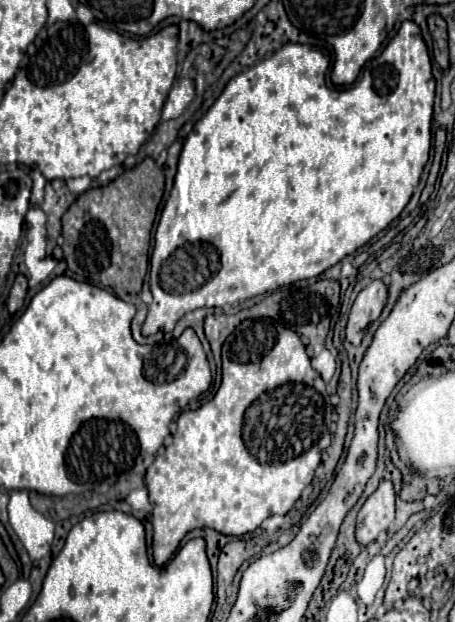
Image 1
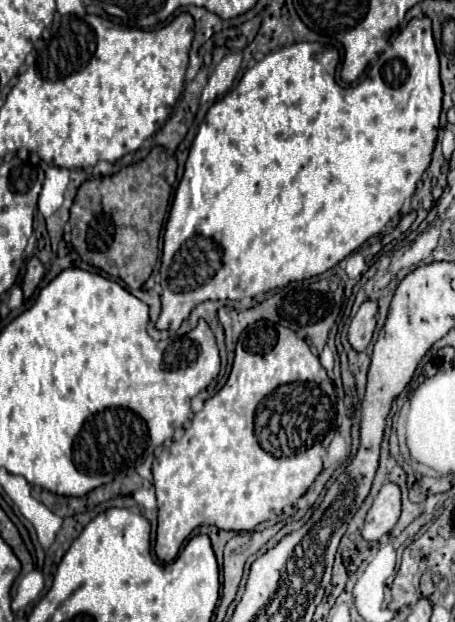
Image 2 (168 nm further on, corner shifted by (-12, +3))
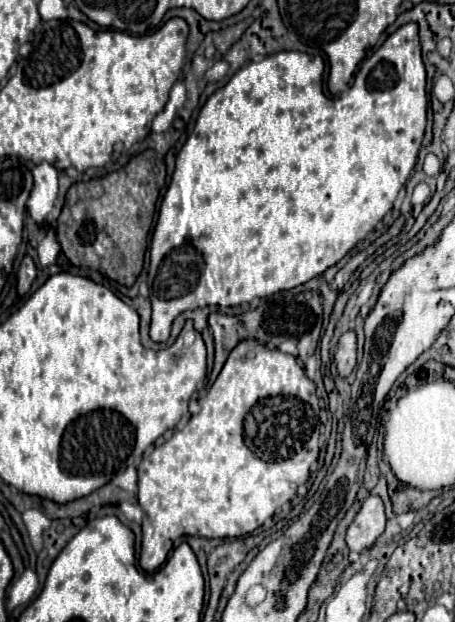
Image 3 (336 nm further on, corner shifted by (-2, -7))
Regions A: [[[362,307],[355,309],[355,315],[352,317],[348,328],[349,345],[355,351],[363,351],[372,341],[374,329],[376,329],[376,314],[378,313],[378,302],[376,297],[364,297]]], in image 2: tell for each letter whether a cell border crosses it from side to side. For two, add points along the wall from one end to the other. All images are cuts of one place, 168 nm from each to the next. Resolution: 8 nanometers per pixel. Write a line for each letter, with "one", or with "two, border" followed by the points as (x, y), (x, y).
A: one

